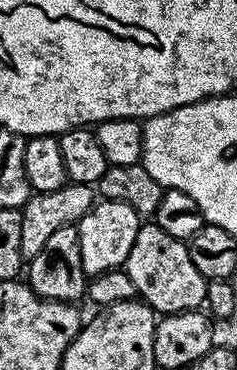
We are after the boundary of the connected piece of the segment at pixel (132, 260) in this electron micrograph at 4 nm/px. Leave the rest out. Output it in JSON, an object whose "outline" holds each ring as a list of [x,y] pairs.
{"outline":[[[143,222],[132,253],[128,253],[124,270],[132,277],[141,302],[162,315],[175,315],[181,311],[196,311],[205,304],[207,279],[192,265],[189,246],[183,240],[172,237],[160,229],[157,222]]]}

